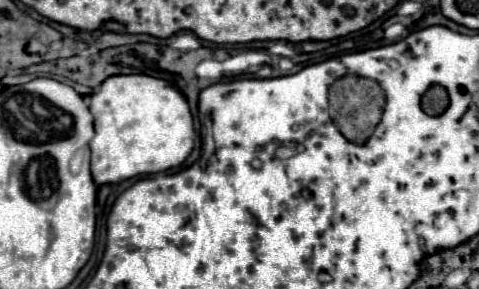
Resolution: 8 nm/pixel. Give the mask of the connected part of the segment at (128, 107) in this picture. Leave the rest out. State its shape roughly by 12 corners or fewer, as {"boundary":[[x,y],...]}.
{"boundary":[[144,73],[90,97],[98,185],[186,161],[186,97]]}

